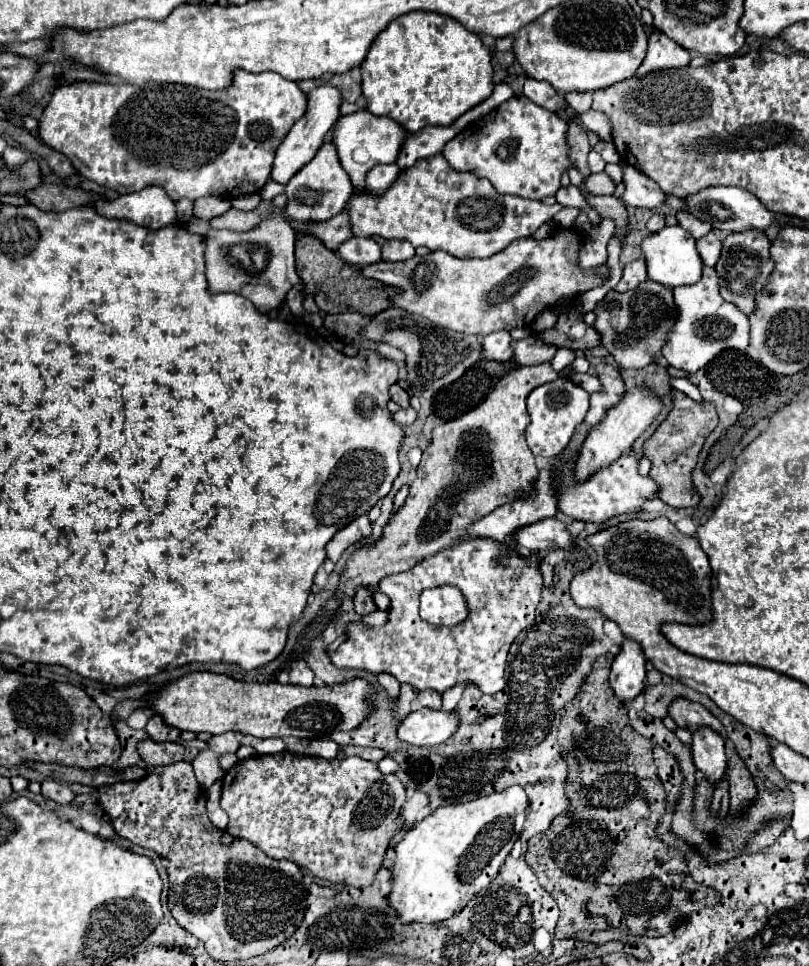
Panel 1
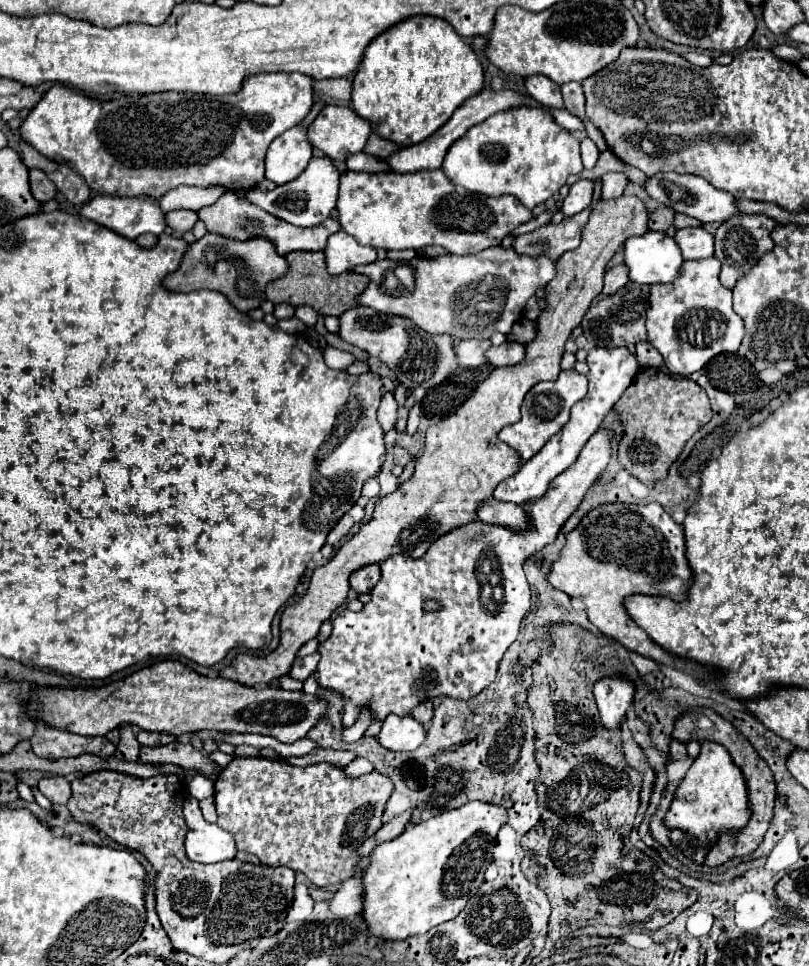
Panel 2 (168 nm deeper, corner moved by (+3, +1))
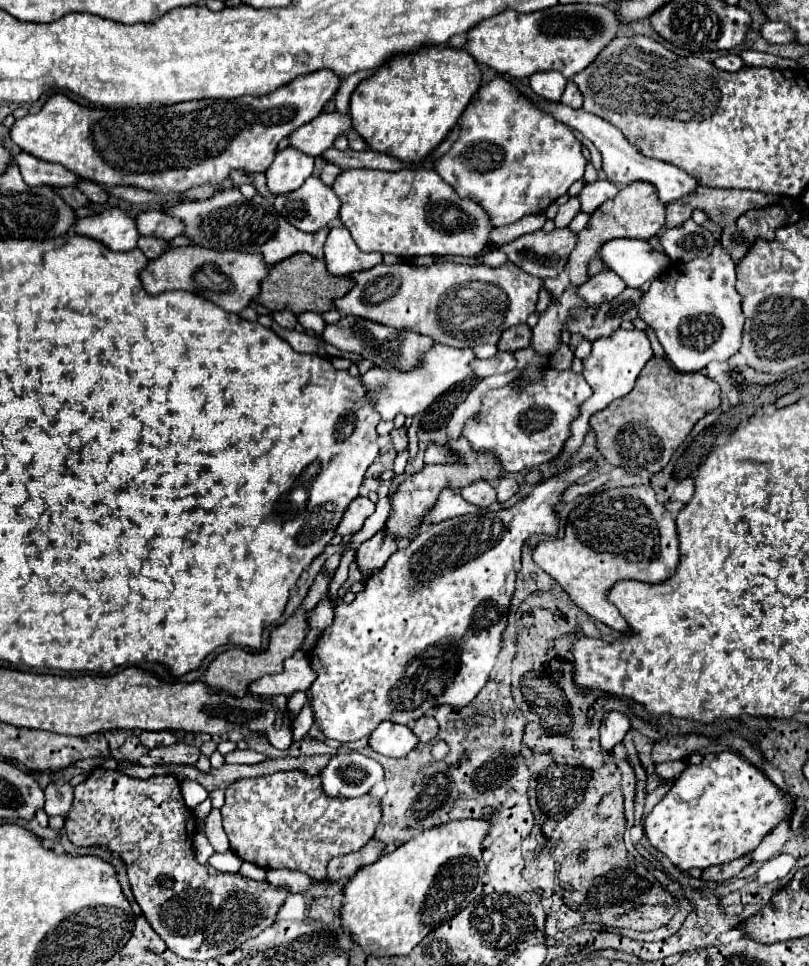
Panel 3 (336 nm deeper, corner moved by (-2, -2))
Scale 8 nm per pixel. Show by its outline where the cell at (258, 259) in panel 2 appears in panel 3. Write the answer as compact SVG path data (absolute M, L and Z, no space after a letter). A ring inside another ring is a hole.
M185 246L185 248L171 248L157 260L151 260L145 272L141 272L143 288L149 294L161 294L169 290L187 290L195 292L227 312L239 314L243 308L251 304L253 298L261 292L261 282L267 278L269 266L265 264L259 252L243 254L243 252L217 252L201 246ZM221 272L227 278L221 278Z

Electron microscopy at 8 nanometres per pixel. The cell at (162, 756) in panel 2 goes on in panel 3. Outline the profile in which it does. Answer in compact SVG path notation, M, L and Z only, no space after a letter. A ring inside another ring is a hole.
M177 742L173 746L159 746L155 750L149 750L149 756L155 764L195 764L199 750Z

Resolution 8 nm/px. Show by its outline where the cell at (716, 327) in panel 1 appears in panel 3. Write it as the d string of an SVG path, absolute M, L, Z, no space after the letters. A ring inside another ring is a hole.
M717 244L707 258L671 264L645 292L639 304L639 318L655 332L679 372L701 372L713 360L729 360L741 348L745 324L731 256Z

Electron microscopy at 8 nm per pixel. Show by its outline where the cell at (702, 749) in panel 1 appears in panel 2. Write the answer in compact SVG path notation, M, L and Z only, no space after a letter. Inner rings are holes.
M704 741L698 759L694 759L674 793L672 805L664 815L664 825L668 829L684 831L684 835L698 845L714 845L722 833L744 829L750 817L752 809L748 805L748 785L742 771L722 745Z

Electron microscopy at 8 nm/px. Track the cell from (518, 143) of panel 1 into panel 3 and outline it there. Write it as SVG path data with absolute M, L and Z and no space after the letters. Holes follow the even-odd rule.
M495 78L493 82L481 86L479 100L469 104L463 112L459 140L441 160L435 162L433 170L437 170L461 198L471 198L483 206L495 226L507 226L527 214L543 214L551 202L567 194L573 182L583 178L585 166L587 160L581 154L581 142L565 124L555 122L555 118L529 104L525 96L519 94L509 82L503 82L503 78Z

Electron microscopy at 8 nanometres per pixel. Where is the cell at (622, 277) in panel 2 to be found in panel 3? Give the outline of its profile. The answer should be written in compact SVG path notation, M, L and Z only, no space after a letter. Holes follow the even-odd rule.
M605 270L597 276L591 276L581 288L579 288L579 296L587 300L587 304L601 304L605 300L613 300L619 292L625 290L625 284L623 280L611 272L611 270Z

